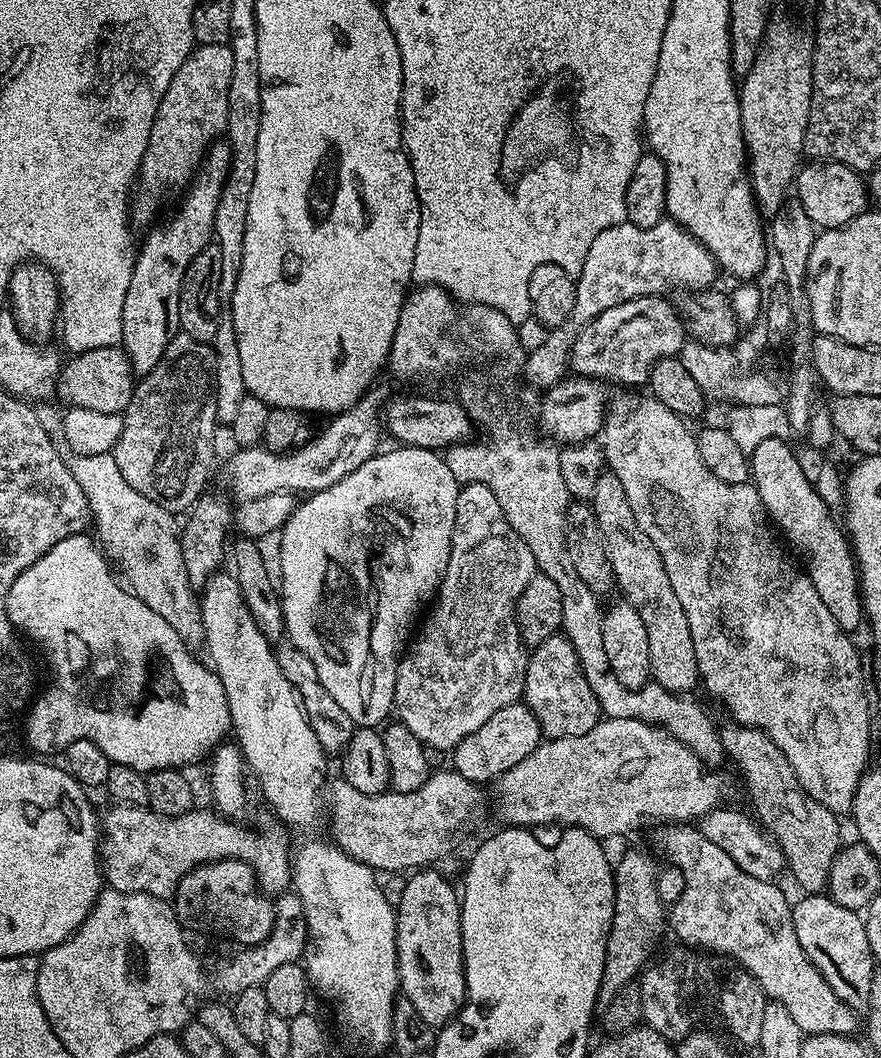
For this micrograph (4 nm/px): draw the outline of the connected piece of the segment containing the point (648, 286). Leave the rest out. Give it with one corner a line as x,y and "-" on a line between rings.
665,218
658,222
658,226
639,228
630,223
610,226
610,230
602,230
598,238
590,244
590,250
586,254
586,262
582,266
582,274
575,277
576,297
574,298
574,310
570,321
573,329
585,328
602,310
610,310
610,306
618,306
627,300
633,300
639,296
660,296
667,288
692,288
688,290
708,290
713,287
716,280
718,265
715,258
705,250
703,244
697,244
696,239
684,231
683,226
671,218

